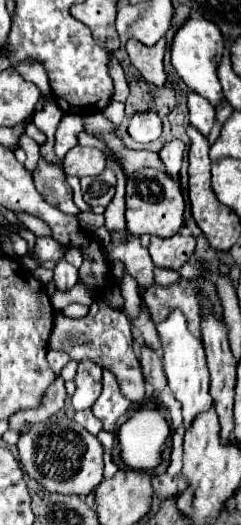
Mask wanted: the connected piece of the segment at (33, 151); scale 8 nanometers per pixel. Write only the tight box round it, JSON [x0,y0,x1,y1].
[19,134,40,171]

